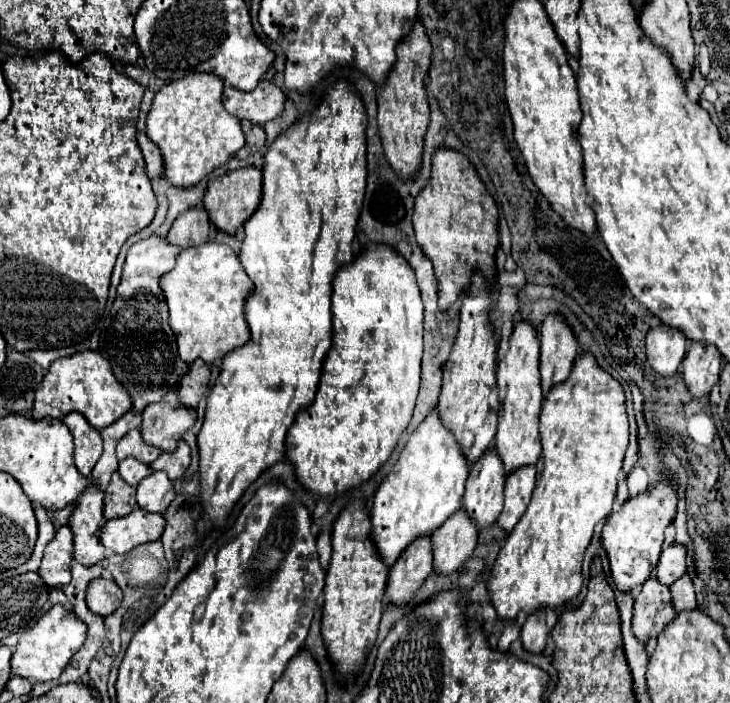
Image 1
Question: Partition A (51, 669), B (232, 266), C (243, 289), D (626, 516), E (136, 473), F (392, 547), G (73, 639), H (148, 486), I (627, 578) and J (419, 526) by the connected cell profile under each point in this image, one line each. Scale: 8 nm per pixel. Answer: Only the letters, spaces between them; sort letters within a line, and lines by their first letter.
A G
B C
D I
E
F J
H

